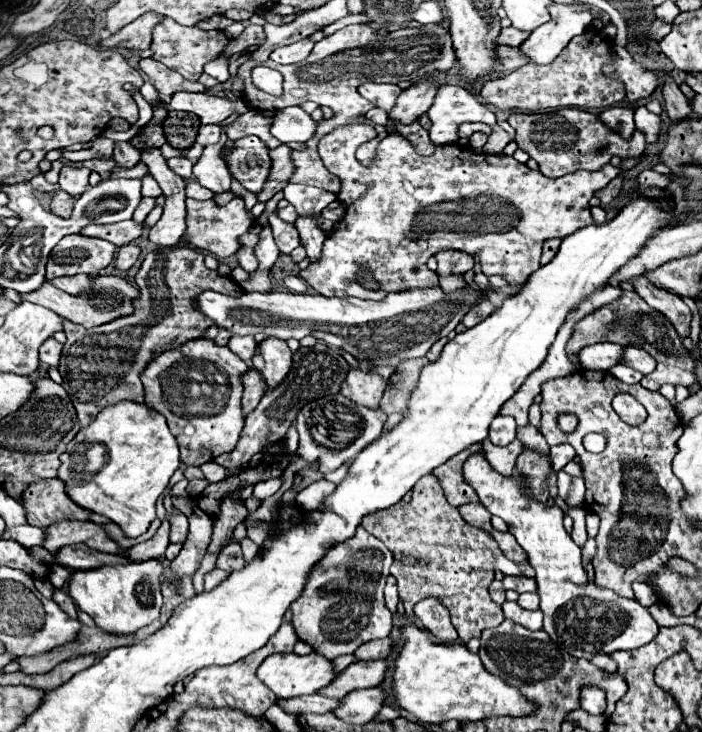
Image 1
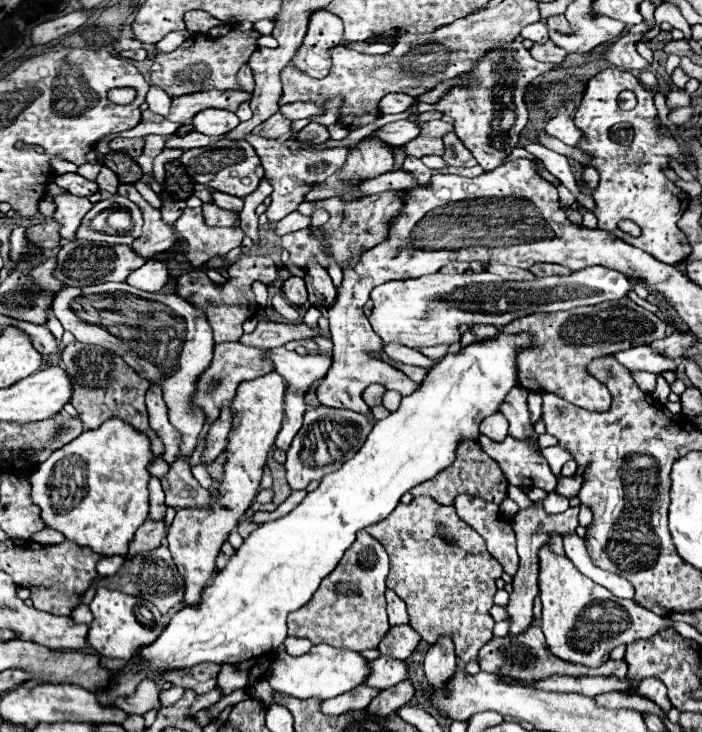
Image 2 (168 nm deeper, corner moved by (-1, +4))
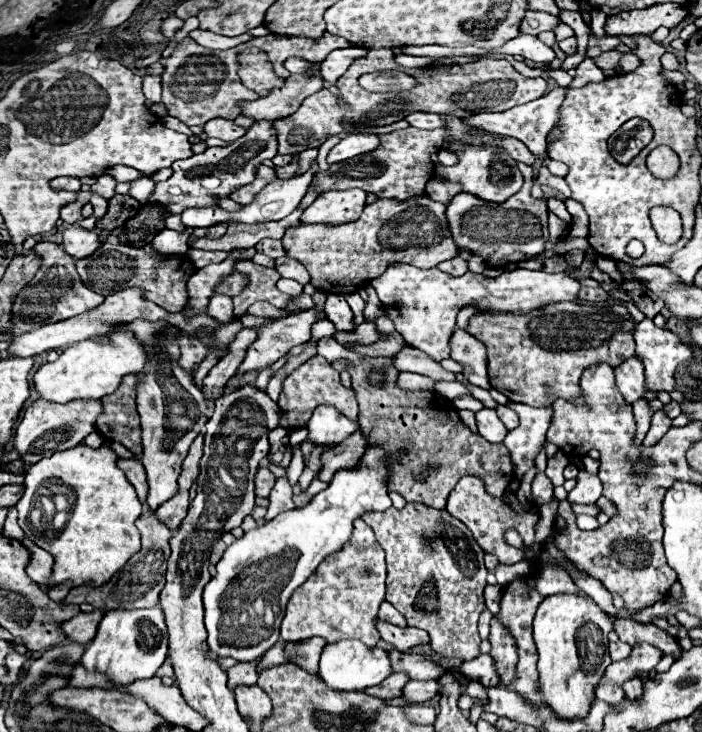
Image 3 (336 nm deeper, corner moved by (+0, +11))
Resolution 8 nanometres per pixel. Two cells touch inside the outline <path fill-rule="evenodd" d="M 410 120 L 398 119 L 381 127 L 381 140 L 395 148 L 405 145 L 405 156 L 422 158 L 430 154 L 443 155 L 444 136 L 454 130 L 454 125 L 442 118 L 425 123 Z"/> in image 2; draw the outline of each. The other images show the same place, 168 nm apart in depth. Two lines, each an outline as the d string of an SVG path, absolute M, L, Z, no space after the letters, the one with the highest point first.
M410 118L398 119L381 127L379 131L381 140L395 148L410 142L422 132L422 123L410 120Z
M444 119L422 123L422 132L405 144L405 156L422 158L426 155L443 155L445 150L444 136L454 130L454 125Z

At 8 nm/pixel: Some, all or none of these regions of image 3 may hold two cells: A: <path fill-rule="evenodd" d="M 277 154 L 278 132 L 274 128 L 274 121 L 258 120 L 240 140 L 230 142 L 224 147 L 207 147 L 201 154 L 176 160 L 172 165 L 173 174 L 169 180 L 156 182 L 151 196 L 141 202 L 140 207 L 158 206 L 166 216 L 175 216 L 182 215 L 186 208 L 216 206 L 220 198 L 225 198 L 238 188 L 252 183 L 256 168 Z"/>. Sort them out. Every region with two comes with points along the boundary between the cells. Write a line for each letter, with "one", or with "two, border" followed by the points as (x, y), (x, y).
A: one

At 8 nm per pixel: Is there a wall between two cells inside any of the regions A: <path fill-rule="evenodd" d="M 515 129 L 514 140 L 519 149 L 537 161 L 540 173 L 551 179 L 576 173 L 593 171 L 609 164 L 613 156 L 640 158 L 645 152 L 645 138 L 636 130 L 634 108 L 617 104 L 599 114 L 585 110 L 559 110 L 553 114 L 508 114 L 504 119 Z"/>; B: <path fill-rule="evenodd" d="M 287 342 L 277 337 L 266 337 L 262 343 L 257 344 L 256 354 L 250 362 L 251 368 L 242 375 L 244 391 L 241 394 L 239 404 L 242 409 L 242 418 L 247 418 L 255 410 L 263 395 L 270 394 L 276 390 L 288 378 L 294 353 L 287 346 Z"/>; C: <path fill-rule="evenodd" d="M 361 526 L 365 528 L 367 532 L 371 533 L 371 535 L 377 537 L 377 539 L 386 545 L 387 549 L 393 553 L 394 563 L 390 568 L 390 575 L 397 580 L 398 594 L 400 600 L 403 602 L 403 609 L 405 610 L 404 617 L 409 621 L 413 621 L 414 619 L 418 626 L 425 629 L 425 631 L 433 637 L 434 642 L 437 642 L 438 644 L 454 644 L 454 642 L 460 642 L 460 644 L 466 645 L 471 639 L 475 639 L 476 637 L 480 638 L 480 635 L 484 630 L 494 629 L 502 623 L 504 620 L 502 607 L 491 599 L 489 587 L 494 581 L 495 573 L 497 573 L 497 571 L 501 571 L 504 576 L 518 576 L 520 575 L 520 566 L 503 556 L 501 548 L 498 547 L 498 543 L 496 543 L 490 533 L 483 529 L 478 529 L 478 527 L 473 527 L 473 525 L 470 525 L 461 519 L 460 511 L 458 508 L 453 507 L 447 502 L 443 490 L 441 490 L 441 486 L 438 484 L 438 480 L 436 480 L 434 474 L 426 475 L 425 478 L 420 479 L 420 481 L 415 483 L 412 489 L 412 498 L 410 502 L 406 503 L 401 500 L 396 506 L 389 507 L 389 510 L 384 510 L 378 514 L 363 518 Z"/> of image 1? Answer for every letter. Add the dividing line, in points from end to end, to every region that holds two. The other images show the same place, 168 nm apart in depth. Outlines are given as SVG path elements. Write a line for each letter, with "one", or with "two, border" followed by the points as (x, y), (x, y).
A: two, border (598, 114), (602, 124), (625, 139), (628, 139), (635, 129)
B: two, border (251, 367), (260, 375), (263, 394)
C: two, border (414, 618), (413, 609), (424, 598), (433, 597), (448, 612), (458, 641)

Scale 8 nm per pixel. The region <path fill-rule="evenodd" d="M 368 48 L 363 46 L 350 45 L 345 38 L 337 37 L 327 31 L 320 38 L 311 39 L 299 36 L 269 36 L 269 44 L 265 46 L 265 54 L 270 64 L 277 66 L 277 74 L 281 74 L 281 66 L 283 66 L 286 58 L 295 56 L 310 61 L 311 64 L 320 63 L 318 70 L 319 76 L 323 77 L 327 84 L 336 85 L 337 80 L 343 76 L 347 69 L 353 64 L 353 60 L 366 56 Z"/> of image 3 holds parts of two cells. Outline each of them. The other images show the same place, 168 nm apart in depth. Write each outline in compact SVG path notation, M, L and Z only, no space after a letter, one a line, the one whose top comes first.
M327 31L320 38L311 39L299 36L269 36L269 44L265 46L265 54L270 64L277 66L277 74L281 74L286 58L295 56L310 61L311 64L324 62L333 50L351 48L345 38L337 37Z
M352 45L351 48L337 48L330 52L324 62L320 63L319 76L323 77L327 84L336 85L337 80L343 76L353 64L353 60L366 56L368 48Z

